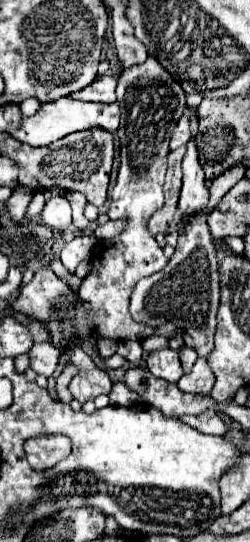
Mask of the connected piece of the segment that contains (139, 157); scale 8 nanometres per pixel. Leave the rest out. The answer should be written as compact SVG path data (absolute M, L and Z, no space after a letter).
M149 56L143 64L123 70L119 76L117 102L121 106L121 126L117 136L121 140L121 168L107 214L111 220L127 218L129 222L117 238L97 242L91 256L91 274L79 286L81 300L87 302L93 312L93 324L99 338L141 340L143 334L137 332L179 332L173 324L155 330L133 322L129 314L129 296L143 276L153 274L155 266L165 266L165 254L157 240L147 232L147 220L163 206L169 140L185 110L185 98L187 96L181 90L181 84L153 56Z

